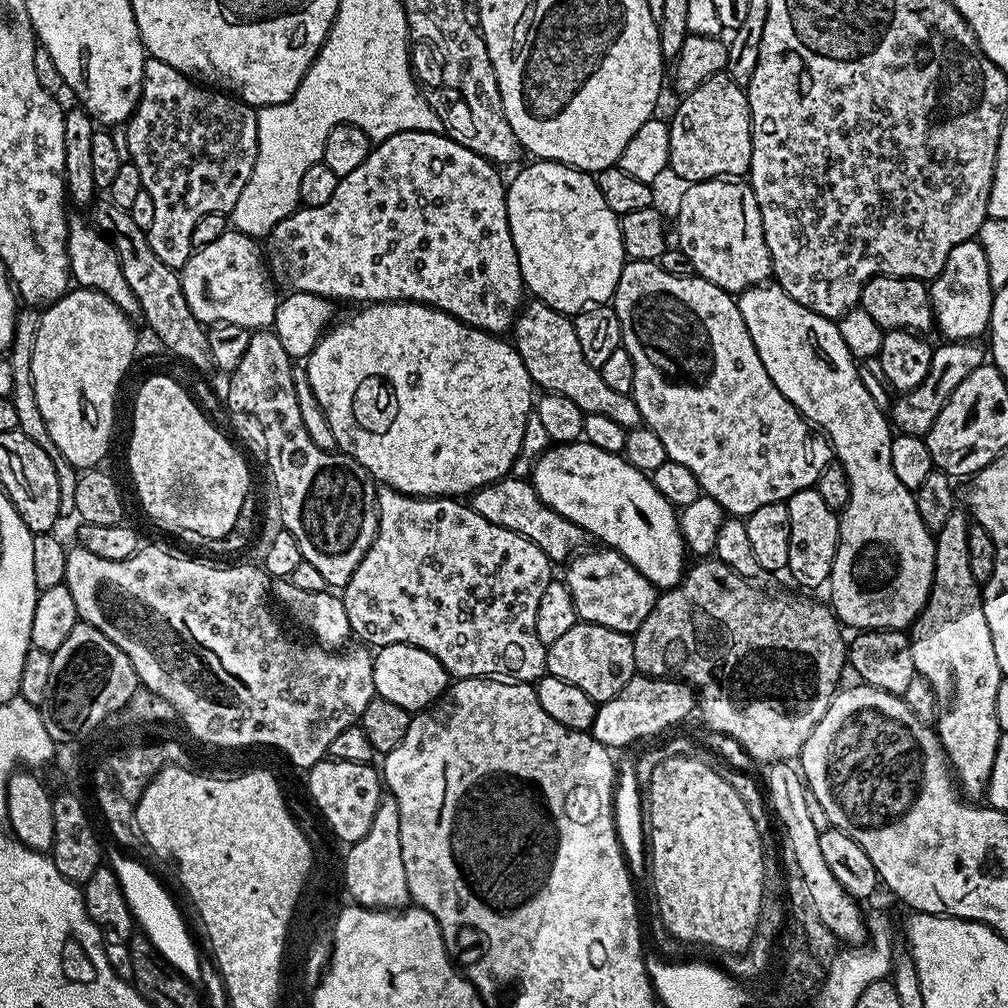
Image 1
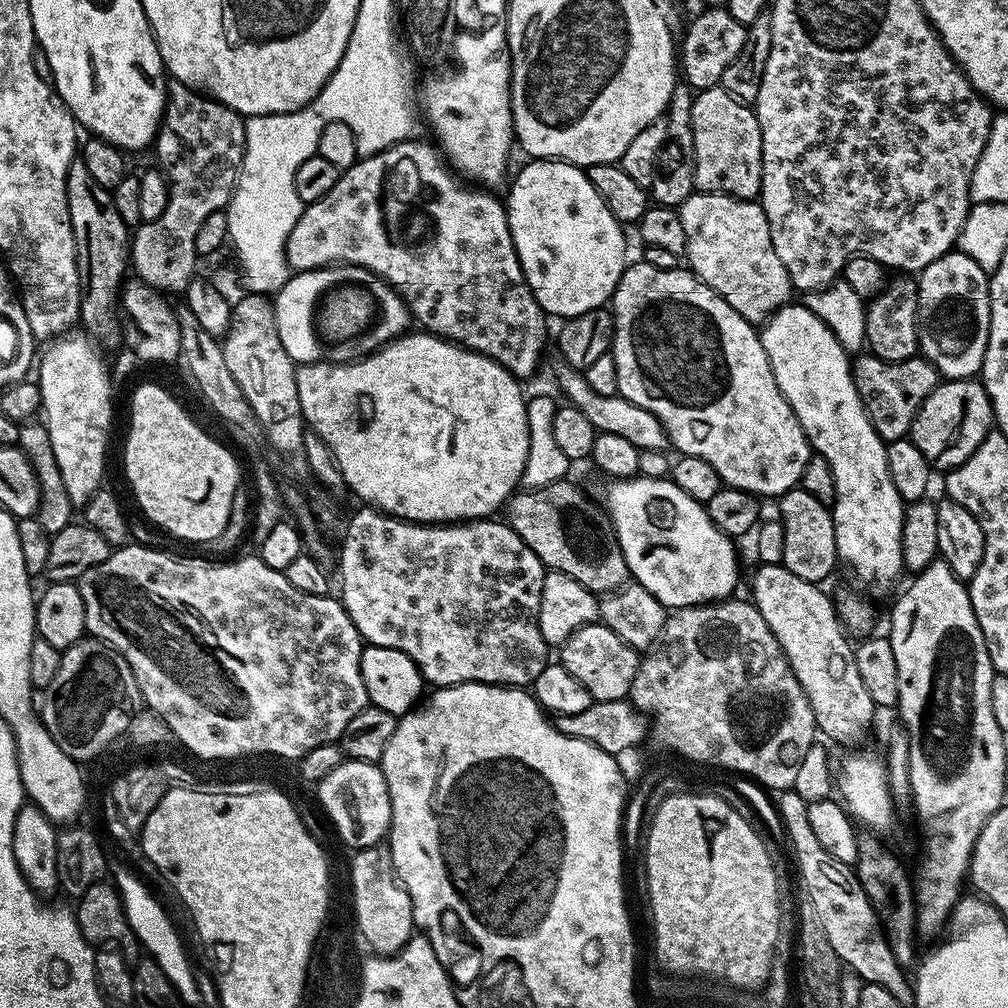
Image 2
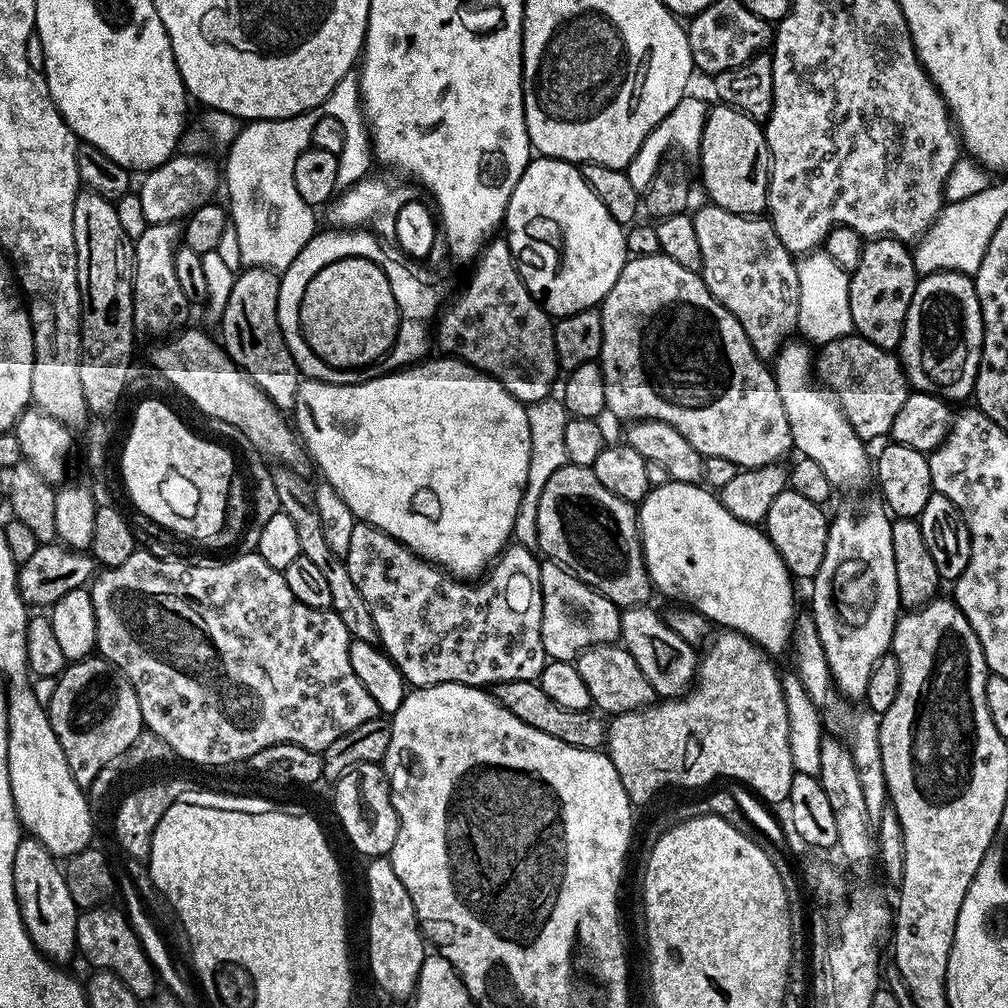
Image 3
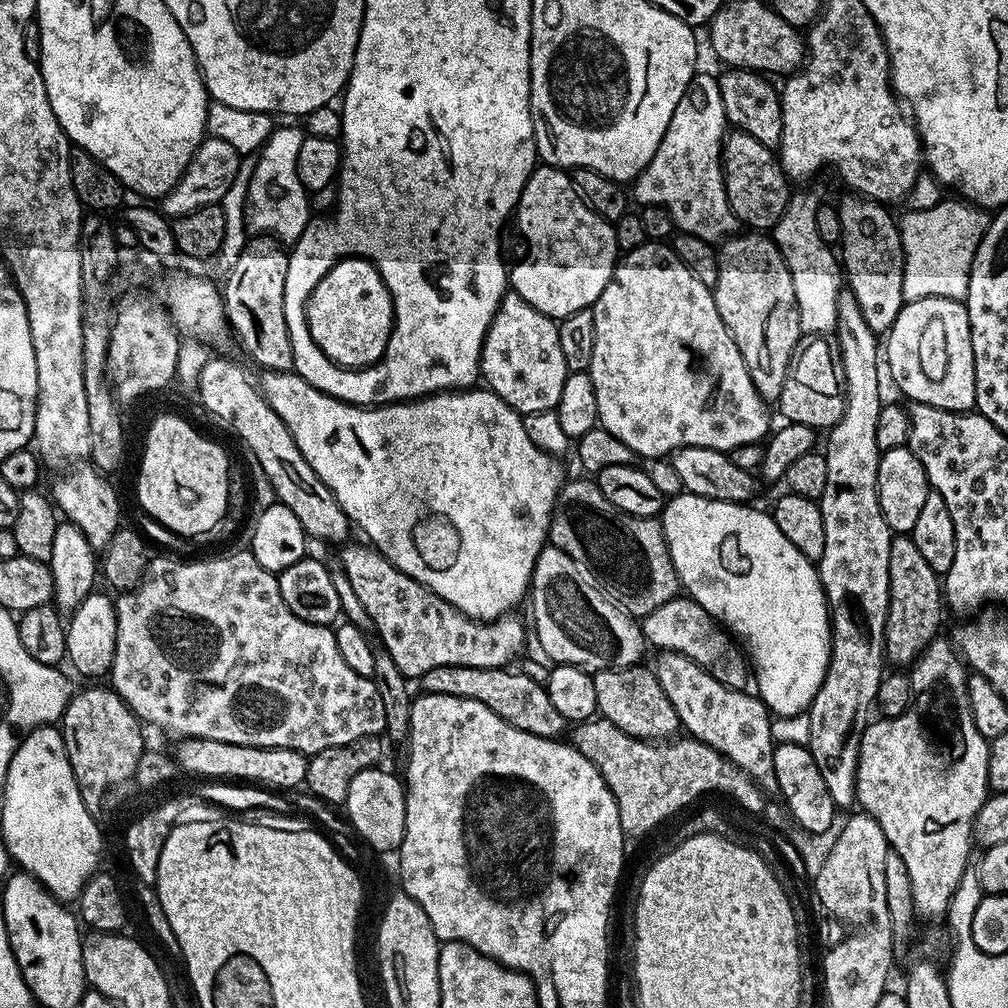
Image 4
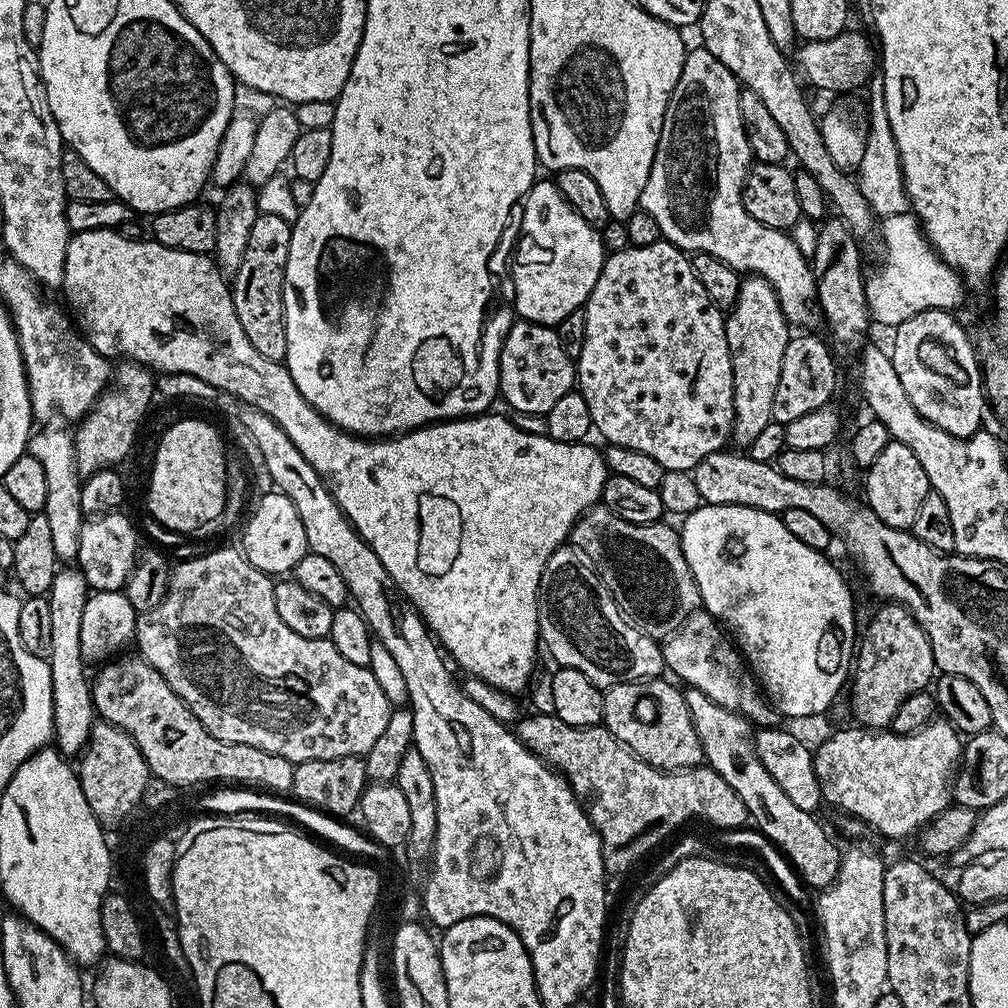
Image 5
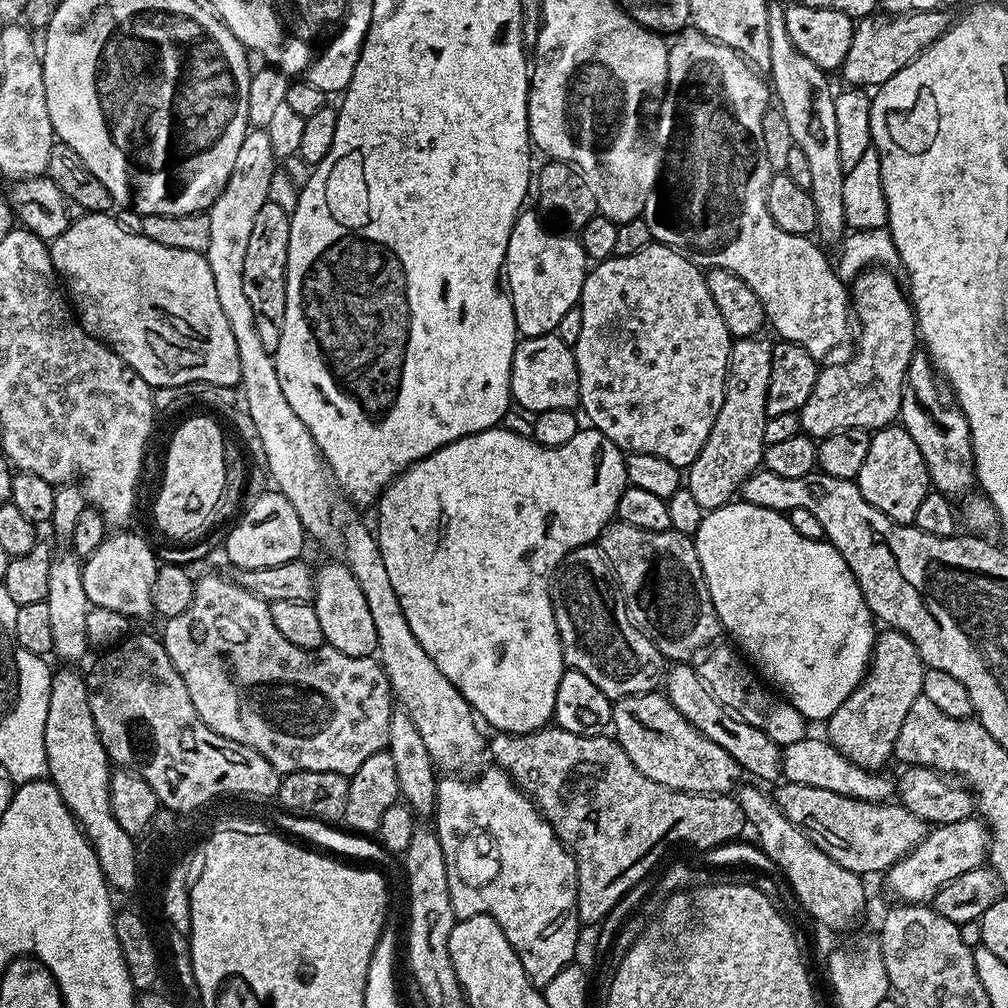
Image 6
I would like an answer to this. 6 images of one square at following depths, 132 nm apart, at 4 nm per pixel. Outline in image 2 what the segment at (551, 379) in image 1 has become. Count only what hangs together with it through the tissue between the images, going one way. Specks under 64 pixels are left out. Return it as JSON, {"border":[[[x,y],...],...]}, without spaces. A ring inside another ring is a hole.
{"border":[[[565,364],[559,365],[559,367],[556,372],[556,380],[566,396],[564,398],[575,408],[582,410],[582,414],[586,414],[590,426],[594,426],[597,432],[619,434],[631,442],[634,447],[639,448],[641,452],[646,450],[663,452],[669,447],[668,436],[664,433],[662,422],[658,422],[658,418],[654,418],[654,414],[650,410],[642,410],[642,406],[634,406],[618,394],[614,396],[594,394],[594,390],[590,390],[590,382],[586,382],[583,371]]]}

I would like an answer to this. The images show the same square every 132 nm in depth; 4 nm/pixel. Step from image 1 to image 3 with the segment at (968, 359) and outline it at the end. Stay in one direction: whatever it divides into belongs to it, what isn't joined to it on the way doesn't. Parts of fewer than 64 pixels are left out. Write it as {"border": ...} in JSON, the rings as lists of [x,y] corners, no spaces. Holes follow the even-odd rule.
{"border":[[[855,334],[823,345],[815,353],[814,376],[836,397],[850,426],[854,426],[865,442],[876,440],[879,436],[887,437],[891,433],[894,418],[898,410],[902,410],[910,391],[908,375],[904,373],[899,355],[895,351],[874,346],[874,342]]]}

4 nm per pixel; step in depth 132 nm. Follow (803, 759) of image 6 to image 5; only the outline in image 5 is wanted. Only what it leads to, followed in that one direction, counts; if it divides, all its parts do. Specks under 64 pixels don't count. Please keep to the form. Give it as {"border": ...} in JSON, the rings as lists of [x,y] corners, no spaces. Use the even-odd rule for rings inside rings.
{"border":[[[943,718],[931,720],[907,732],[851,726],[815,745],[812,761],[823,803],[841,808],[892,840],[915,837],[949,807],[950,789],[962,759],[961,733]]]}

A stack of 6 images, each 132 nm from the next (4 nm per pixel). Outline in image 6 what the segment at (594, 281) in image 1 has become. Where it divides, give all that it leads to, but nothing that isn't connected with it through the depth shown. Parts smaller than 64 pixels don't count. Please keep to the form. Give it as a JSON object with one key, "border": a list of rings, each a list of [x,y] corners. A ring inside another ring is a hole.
{"border":[[[521,211],[516,217],[503,267],[516,330],[524,338],[555,333],[566,310],[579,305],[582,286],[590,271],[588,255],[575,235],[559,236],[556,232],[547,232],[543,222],[528,211]]]}

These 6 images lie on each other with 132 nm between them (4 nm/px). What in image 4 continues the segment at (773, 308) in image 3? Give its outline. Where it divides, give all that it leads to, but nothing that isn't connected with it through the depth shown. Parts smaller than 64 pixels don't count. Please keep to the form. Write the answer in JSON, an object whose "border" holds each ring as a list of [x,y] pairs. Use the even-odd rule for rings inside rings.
{"border":[[[733,234],[719,245],[718,282],[712,288],[712,297],[718,306],[718,314],[722,314],[722,322],[726,322],[726,330],[730,330],[730,338],[734,338],[734,346],[738,346],[738,354],[742,354],[742,362],[746,362],[754,390],[758,390],[765,402],[776,402],[782,394],[782,385],[786,383],[790,358],[802,335],[798,302],[794,298],[794,278],[790,278],[790,270],[771,235],[740,235]]]}

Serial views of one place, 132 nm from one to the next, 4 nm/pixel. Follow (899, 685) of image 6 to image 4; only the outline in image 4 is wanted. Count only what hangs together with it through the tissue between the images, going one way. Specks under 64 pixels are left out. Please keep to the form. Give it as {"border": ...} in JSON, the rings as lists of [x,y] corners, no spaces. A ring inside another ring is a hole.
{"border":[[[893,535],[890,542],[890,586],[888,587],[888,613],[884,627],[884,654],[892,666],[911,665],[924,649],[937,639],[940,628],[940,604],[942,608],[942,580],[930,570],[926,558],[922,558],[911,535]]]}

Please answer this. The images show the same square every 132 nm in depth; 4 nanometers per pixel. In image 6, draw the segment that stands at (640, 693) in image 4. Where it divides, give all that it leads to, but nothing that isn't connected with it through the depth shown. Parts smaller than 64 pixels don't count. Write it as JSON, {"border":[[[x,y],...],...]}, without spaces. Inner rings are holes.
{"border":[[[663,691],[621,696],[612,706],[614,739],[626,750],[630,762],[654,782],[679,792],[701,792],[703,796],[727,796],[741,783],[740,764],[718,742],[710,742],[693,724],[676,715]]]}

